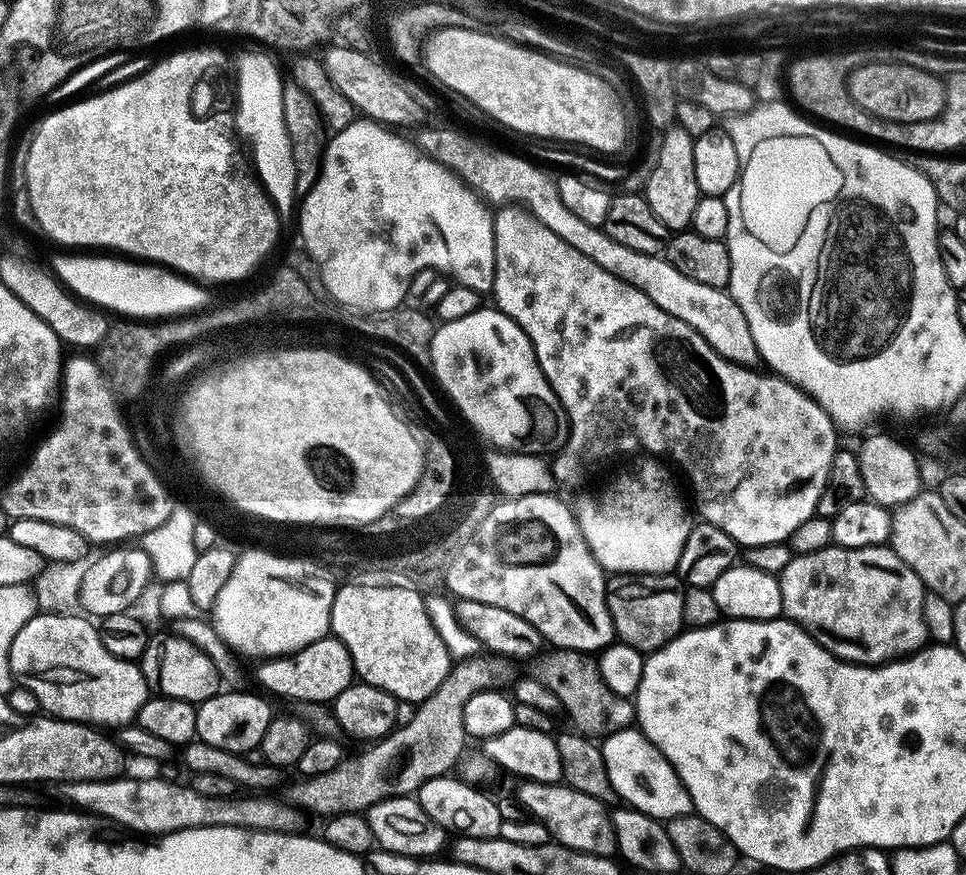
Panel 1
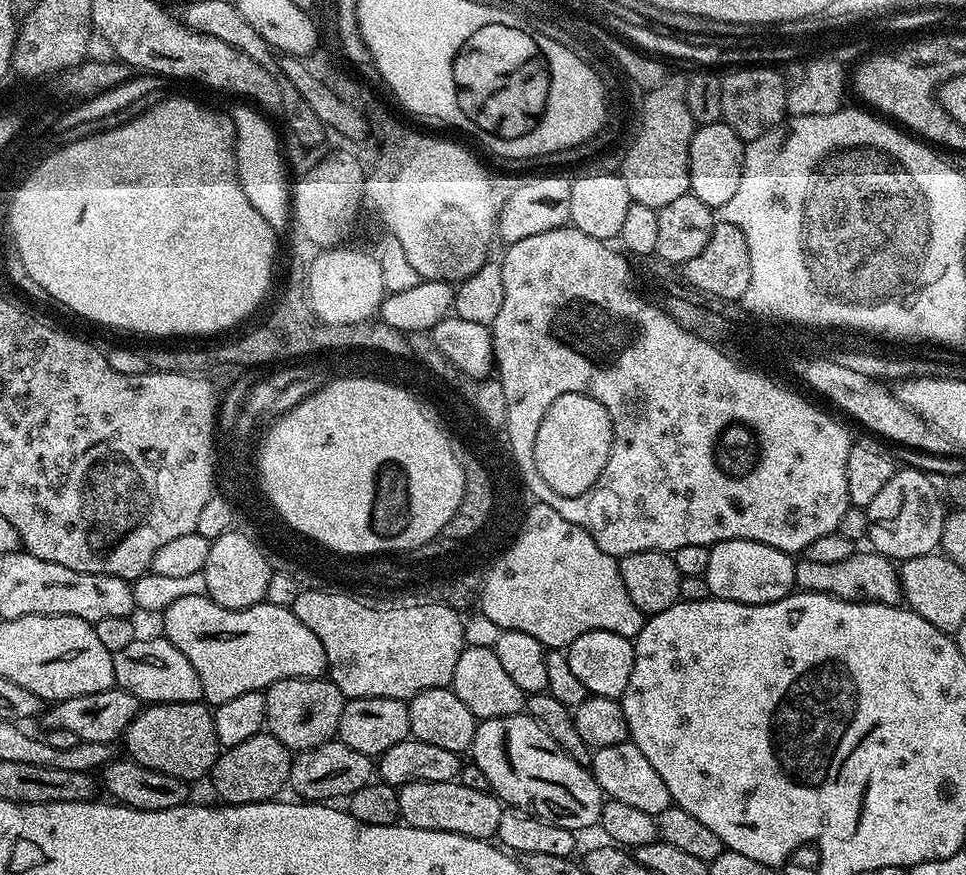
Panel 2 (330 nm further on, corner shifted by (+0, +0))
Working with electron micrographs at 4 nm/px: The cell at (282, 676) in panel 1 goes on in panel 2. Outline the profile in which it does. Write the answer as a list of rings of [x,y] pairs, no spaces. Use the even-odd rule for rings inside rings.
[[[209,596],[178,598],[162,613],[163,635],[198,670],[202,697],[209,705],[230,702],[238,694],[258,692],[279,680],[314,680],[328,670],[326,650],[291,608],[270,603],[255,604],[242,610],[226,610]]]

